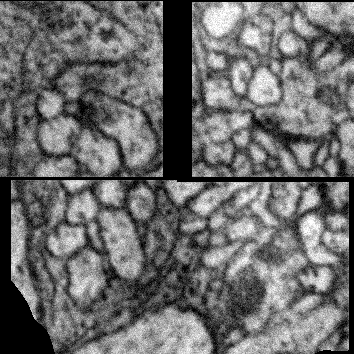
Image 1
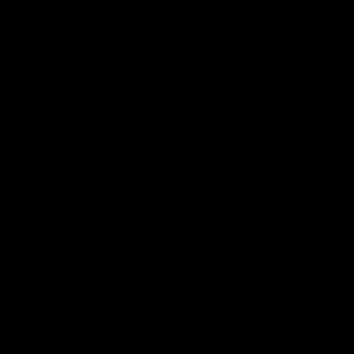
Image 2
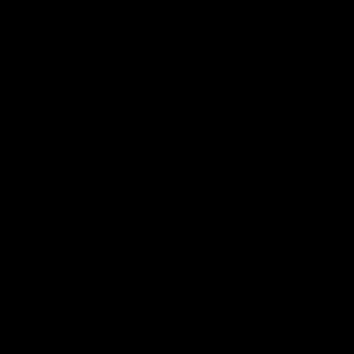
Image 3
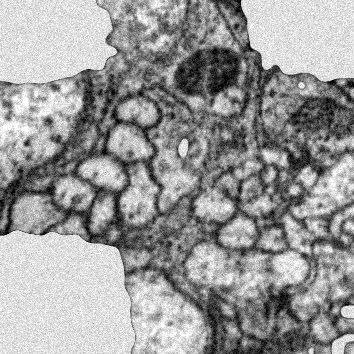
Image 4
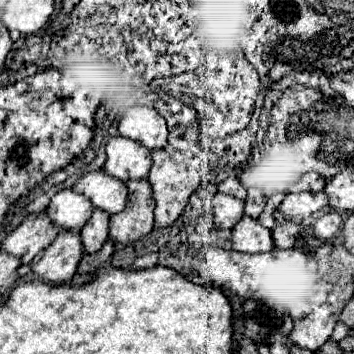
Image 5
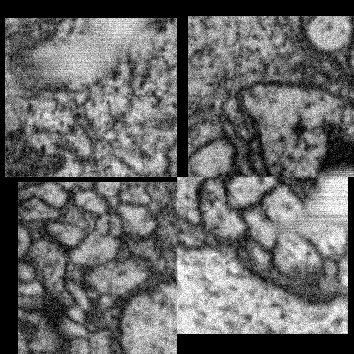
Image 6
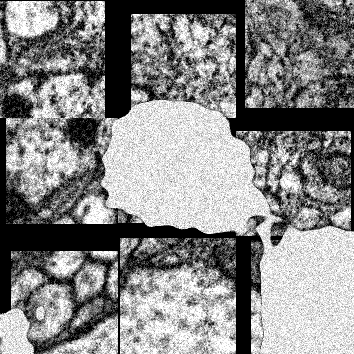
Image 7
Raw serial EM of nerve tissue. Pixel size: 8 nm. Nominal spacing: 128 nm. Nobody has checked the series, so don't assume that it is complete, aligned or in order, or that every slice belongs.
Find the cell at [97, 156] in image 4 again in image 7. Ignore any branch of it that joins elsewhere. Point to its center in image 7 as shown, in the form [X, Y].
[93, 210]

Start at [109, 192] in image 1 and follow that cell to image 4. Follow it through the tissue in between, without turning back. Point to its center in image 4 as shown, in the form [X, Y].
[103, 213]

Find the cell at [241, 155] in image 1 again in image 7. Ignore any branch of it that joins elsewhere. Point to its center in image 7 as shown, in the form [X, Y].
[346, 218]

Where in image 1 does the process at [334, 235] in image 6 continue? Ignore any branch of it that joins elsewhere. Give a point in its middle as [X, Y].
[65, 241]

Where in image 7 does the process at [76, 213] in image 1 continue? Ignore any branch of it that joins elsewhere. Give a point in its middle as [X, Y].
[63, 262]

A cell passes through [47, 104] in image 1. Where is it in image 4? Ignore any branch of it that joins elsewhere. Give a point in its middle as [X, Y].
[136, 109]

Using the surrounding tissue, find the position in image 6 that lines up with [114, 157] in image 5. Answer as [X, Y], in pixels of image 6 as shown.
[249, 173]

